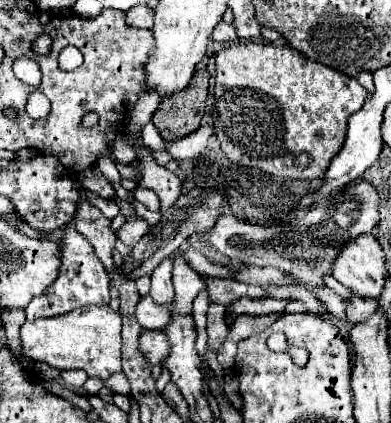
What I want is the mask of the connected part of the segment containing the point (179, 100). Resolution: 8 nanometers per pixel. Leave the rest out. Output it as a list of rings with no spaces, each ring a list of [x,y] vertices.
[[[197,71],[187,89],[169,95],[159,103],[151,123],[157,127],[157,131],[167,143],[181,139],[199,127],[199,121],[205,115],[207,89],[209,73],[201,75]]]

